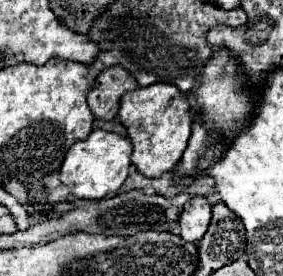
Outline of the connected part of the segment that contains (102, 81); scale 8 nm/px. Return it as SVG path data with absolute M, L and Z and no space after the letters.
M112 66L96 78L94 90L88 94L88 106L96 118L114 120L118 116L120 98L136 88L138 82L130 76L130 72L126 72L126 68Z

